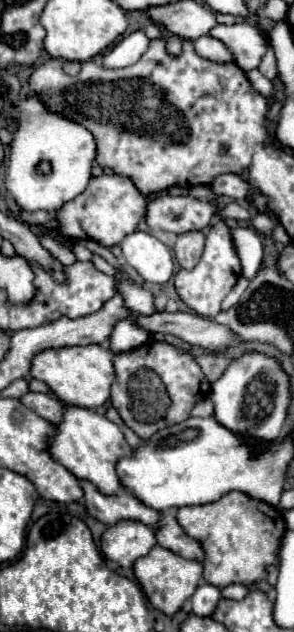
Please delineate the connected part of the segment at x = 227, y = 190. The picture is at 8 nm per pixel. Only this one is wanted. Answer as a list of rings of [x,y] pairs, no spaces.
[[[218,174],[212,180],[210,190],[216,196],[230,196],[230,198],[246,198],[250,194],[248,182],[236,174]]]

